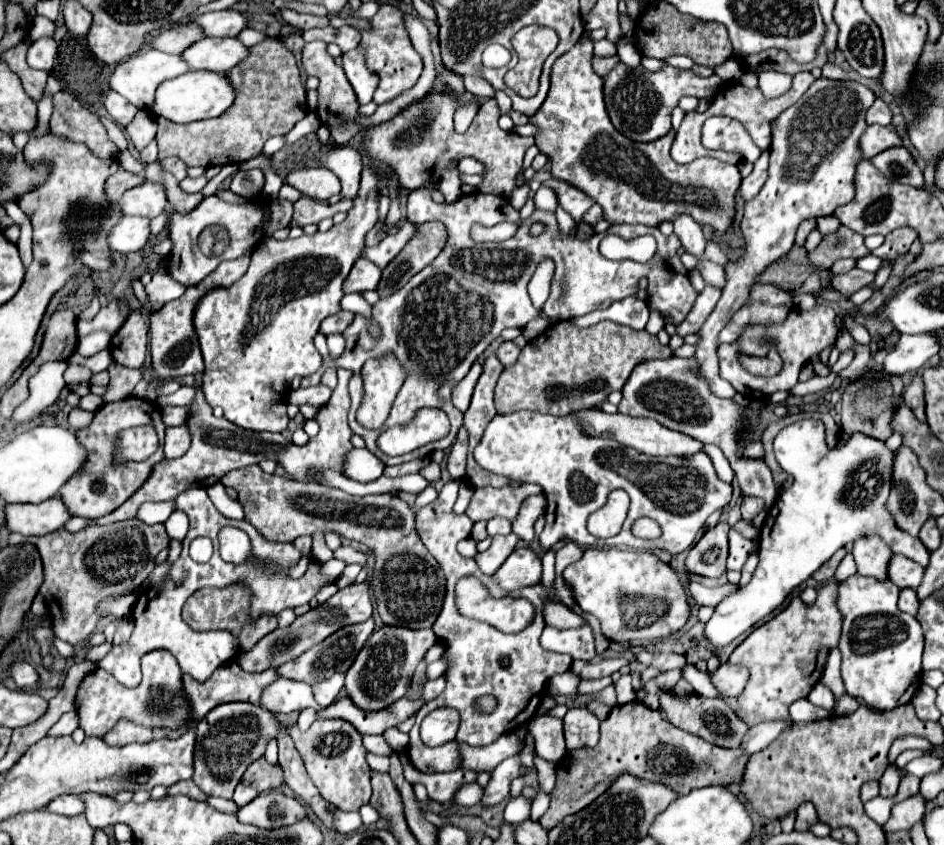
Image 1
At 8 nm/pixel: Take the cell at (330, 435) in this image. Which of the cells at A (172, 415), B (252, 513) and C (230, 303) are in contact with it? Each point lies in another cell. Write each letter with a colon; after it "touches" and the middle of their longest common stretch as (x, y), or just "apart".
A: touches (187, 416)
B: touches (237, 469)
C: touches (249, 429)

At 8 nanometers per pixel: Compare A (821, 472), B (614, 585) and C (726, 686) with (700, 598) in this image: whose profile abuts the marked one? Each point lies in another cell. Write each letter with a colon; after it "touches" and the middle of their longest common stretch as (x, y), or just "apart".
A: touches (725, 595)
B: touches (688, 595)
C: apart

